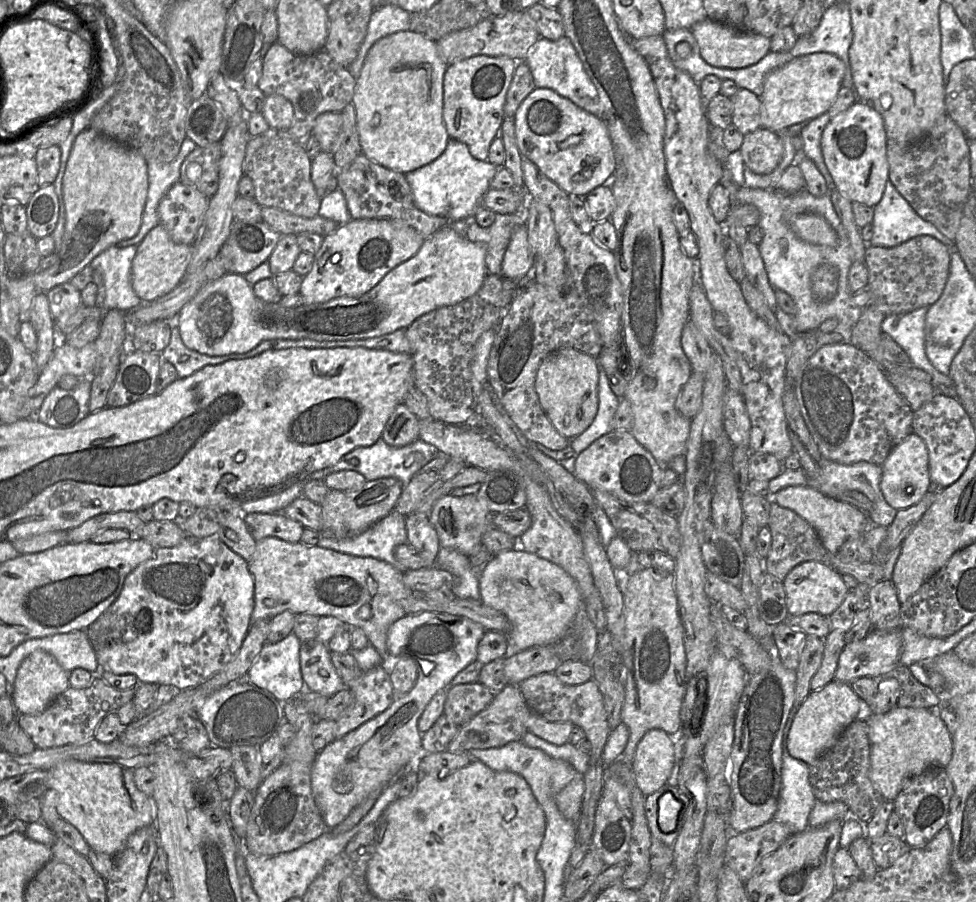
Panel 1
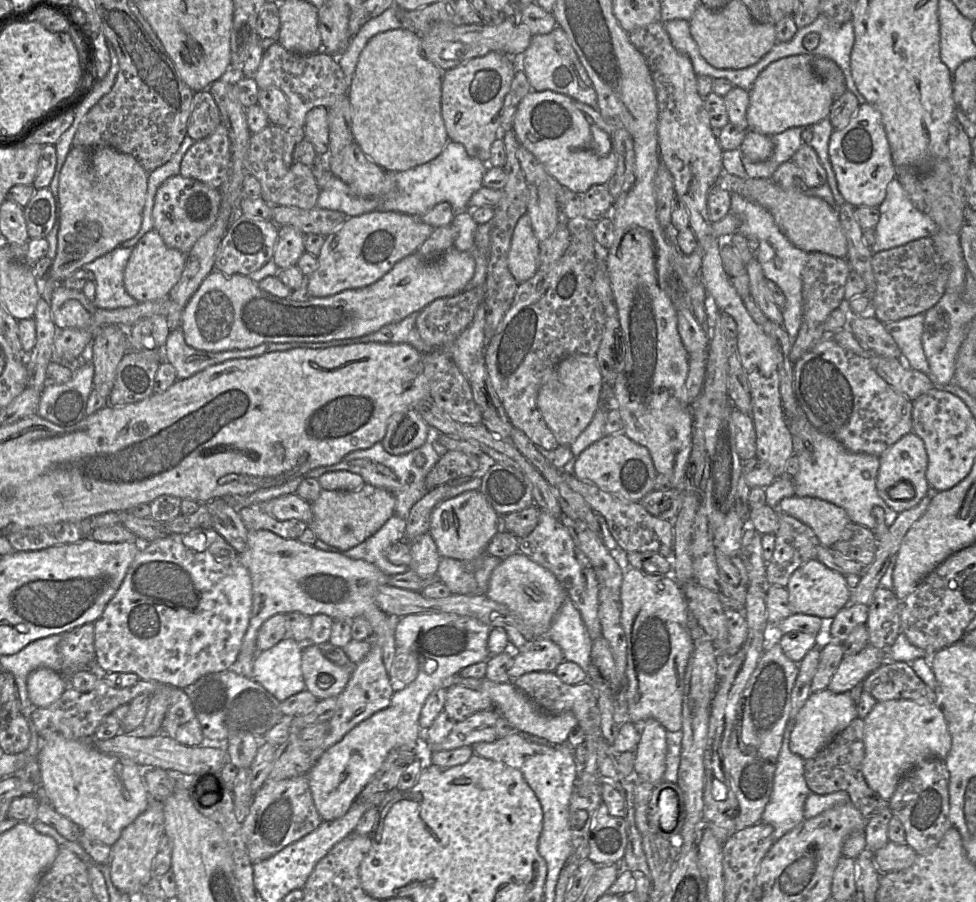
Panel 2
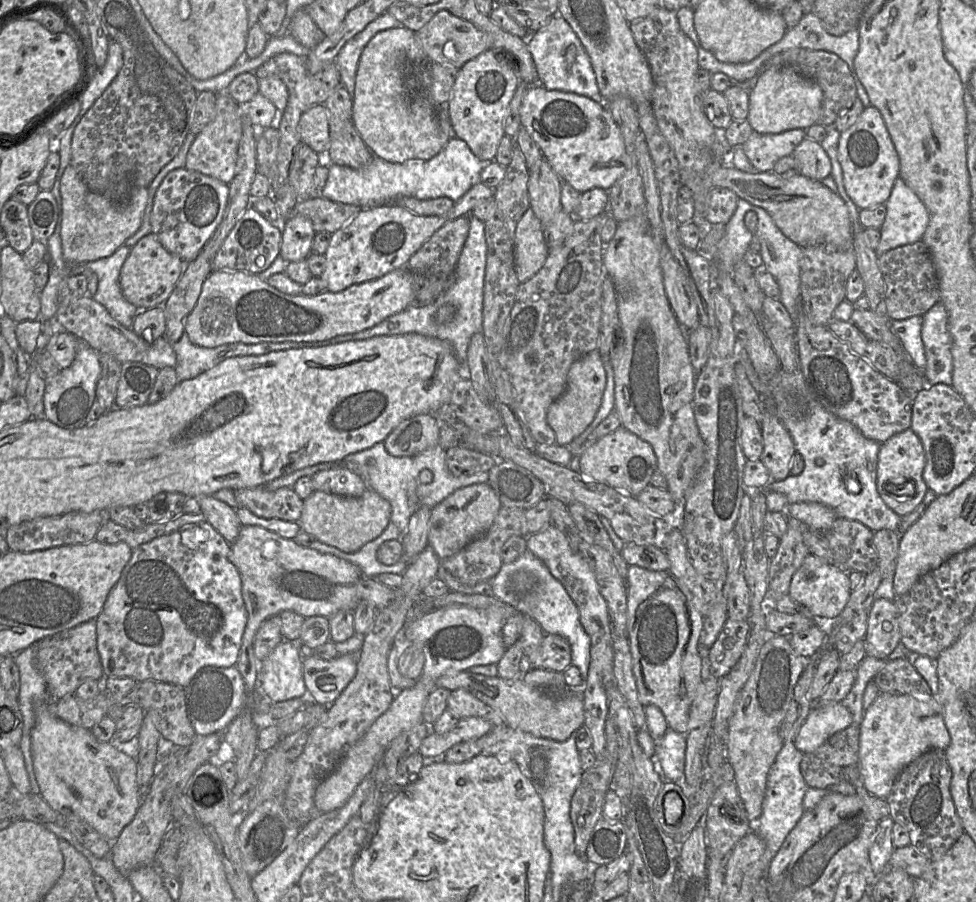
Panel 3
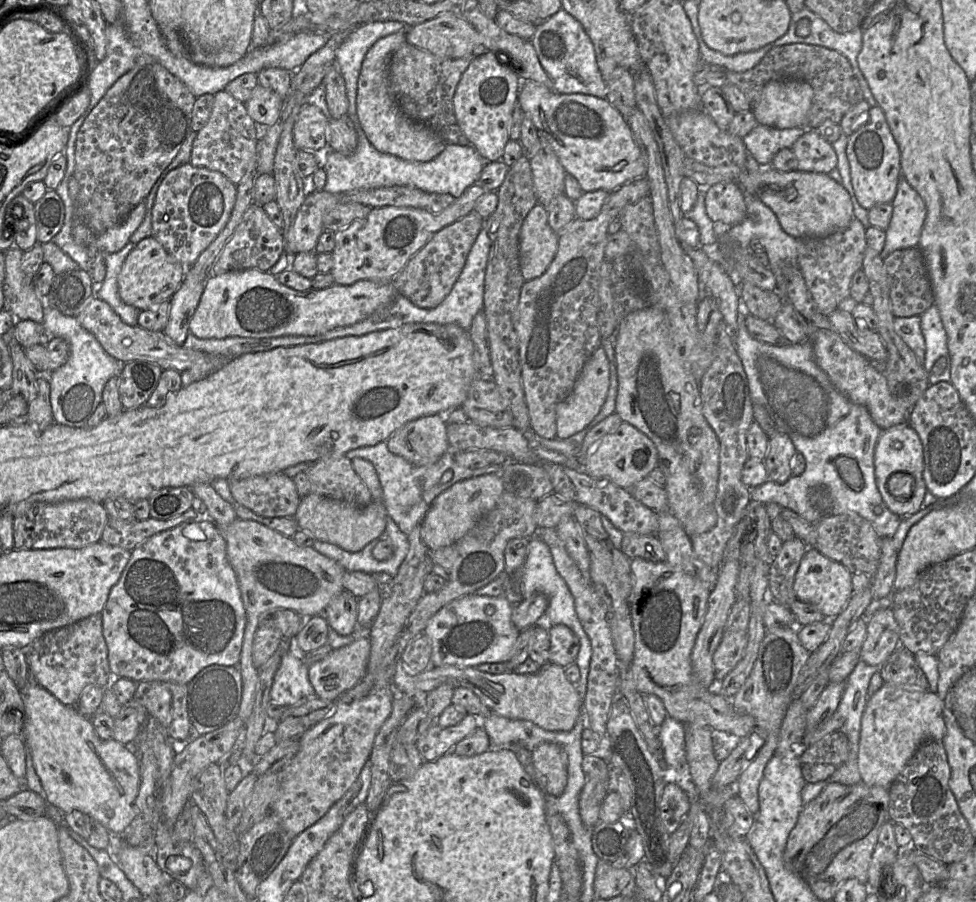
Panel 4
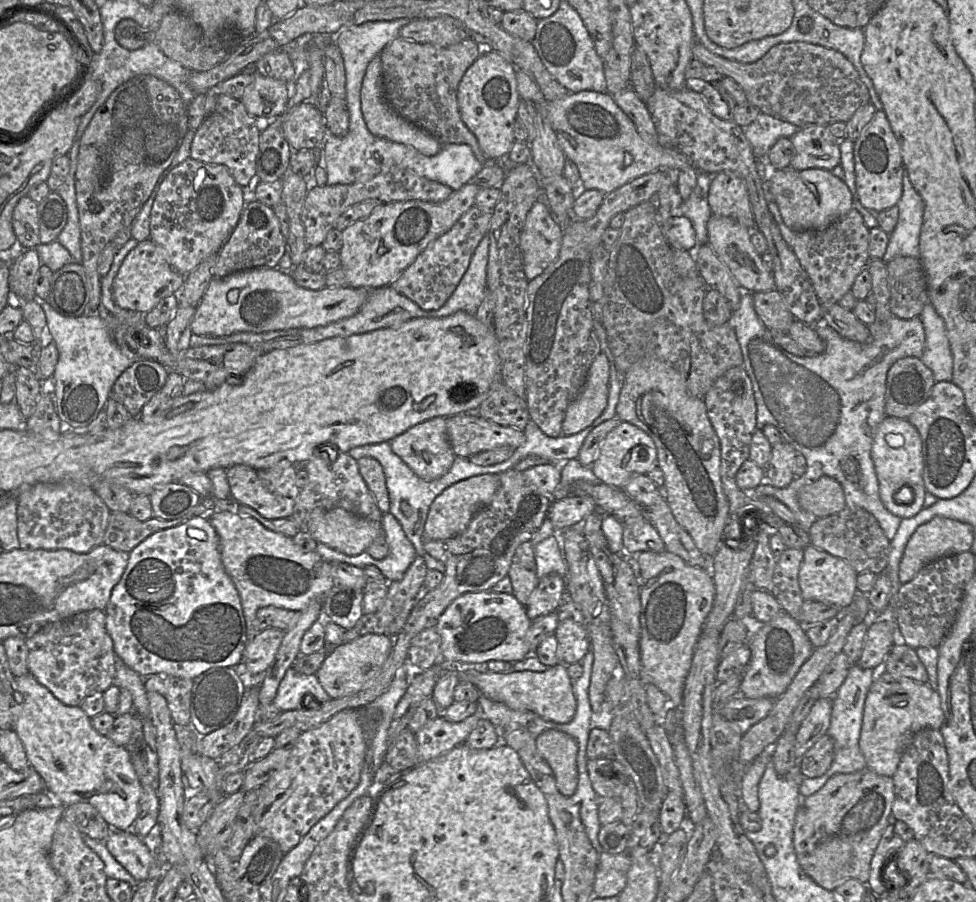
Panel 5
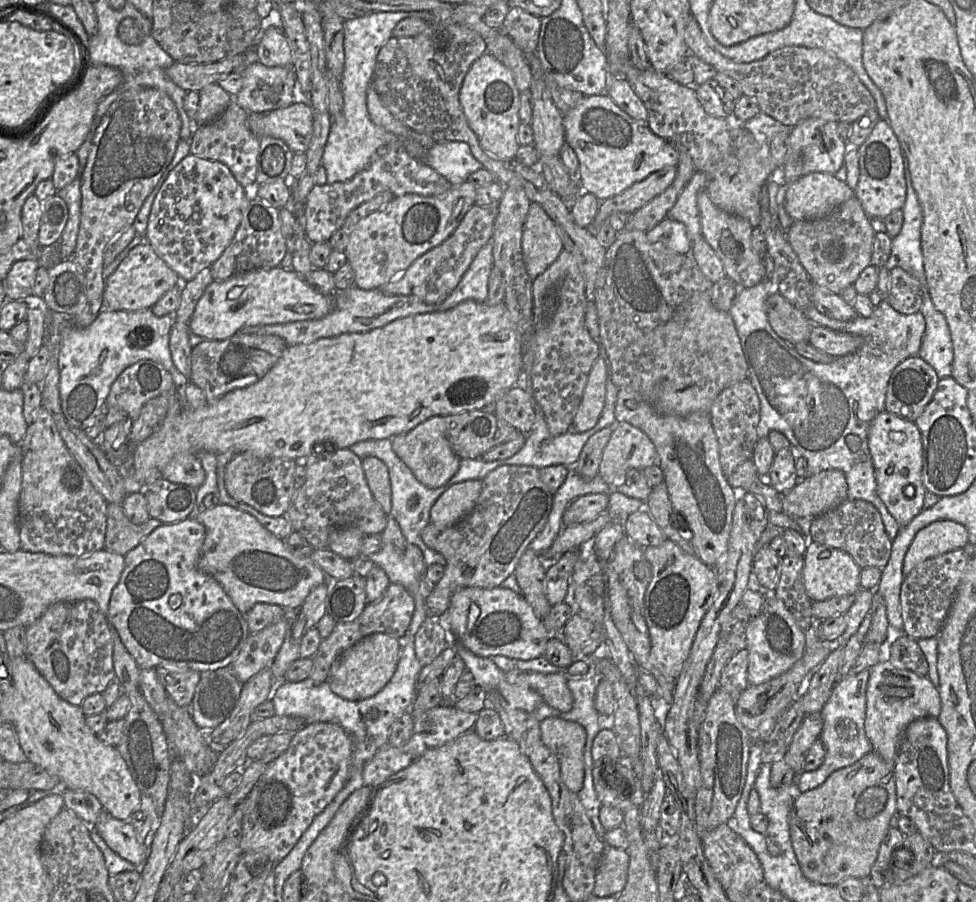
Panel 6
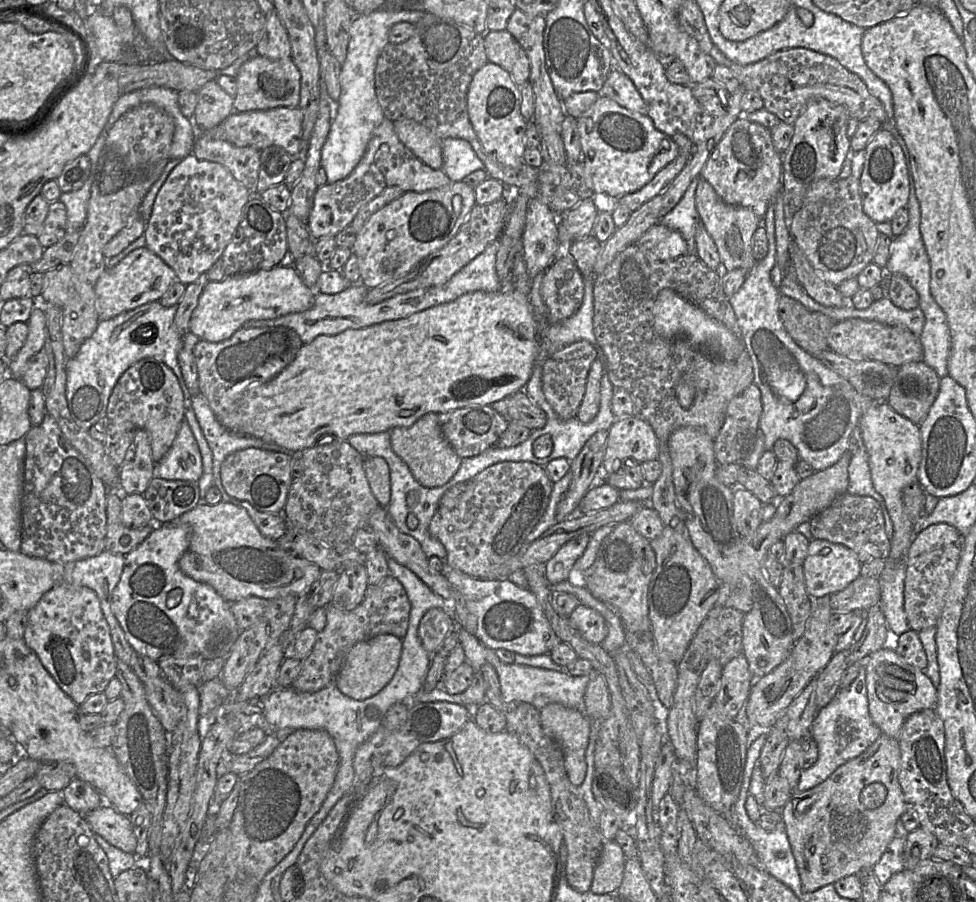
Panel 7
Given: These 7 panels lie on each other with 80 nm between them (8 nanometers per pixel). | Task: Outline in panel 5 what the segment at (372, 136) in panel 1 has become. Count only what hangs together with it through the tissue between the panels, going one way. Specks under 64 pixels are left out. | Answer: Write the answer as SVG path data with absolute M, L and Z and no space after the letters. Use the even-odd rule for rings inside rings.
M380 55L375 56L367 66L361 86L360 102L365 124L372 135L392 142L412 146L424 156L434 156L442 148L443 145L432 135L403 119L388 104L383 92Z

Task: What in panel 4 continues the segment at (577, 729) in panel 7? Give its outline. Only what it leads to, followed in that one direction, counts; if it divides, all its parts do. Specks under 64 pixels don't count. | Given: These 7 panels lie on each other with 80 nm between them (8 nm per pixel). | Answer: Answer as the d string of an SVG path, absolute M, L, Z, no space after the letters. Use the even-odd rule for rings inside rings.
M544 742L532 751L533 766L536 771L535 784L545 793L560 796L567 785L568 757L564 749L555 743Z

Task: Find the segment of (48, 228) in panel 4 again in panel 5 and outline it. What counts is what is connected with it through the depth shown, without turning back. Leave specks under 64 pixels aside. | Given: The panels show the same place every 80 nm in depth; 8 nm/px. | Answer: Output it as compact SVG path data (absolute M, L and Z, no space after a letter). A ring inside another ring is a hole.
M50 191L37 204L40 244L56 241L67 223L68 213L66 203L55 191Z

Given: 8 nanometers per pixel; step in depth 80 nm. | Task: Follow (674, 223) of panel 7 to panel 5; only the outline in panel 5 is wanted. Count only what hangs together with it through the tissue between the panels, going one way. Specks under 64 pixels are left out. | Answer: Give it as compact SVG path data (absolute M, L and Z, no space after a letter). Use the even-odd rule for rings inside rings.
M698 173L696 186L690 196L677 209L671 209L671 217L683 216L690 220L696 234L696 243L700 244L706 244L708 241L707 223L712 215L708 192L712 176Z

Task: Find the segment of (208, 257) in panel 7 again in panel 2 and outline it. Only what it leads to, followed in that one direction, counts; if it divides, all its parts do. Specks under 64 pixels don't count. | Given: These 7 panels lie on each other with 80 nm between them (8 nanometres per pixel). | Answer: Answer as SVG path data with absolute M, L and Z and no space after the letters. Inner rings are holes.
M178 174L166 179L158 188L152 210L154 229L165 244L188 253L195 242L215 222L221 202L221 191L207 184Z

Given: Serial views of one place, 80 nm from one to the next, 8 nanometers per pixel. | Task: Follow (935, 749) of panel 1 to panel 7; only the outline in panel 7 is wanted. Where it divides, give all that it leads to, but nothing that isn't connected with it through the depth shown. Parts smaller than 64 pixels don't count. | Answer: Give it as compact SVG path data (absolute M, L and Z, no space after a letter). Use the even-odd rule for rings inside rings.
M881 648L866 660L866 689L869 714L882 734L897 738L904 721L923 709L936 709L937 688L930 678L905 661L894 650Z

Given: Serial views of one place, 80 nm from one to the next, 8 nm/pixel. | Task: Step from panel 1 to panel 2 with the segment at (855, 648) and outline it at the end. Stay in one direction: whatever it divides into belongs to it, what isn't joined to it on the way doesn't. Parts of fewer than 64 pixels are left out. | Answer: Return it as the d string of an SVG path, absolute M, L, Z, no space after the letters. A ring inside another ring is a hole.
M868 644L856 655L843 657L827 689L837 694L850 692L886 661L886 650Z

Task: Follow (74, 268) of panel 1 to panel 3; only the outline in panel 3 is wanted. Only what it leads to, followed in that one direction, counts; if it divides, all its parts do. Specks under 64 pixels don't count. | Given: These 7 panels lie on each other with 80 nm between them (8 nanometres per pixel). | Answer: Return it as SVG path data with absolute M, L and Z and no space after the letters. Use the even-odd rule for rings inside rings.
M71 164L62 175L60 194L61 246L67 264L86 263L112 255L140 228L148 200L148 189L138 187L125 204L117 205L109 198L90 191Z

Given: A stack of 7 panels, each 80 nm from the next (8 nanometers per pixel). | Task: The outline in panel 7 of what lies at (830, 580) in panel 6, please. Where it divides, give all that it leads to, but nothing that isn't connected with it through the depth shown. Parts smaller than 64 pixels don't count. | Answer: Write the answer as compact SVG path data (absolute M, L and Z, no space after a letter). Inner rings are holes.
M813 539L803 563L805 584L811 598L832 595L861 576L862 563L850 548Z

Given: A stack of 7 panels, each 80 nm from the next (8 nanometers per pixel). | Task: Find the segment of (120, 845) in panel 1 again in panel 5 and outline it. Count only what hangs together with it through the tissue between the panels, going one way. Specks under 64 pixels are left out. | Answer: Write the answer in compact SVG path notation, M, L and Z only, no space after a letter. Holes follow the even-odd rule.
M30 673L15 677L13 690L13 730L25 748L29 765L45 781L46 791L53 792L64 806L89 803L112 829L131 830L139 813L141 784L125 747L118 746L107 736L99 734L93 728L91 718L80 706L63 704Z

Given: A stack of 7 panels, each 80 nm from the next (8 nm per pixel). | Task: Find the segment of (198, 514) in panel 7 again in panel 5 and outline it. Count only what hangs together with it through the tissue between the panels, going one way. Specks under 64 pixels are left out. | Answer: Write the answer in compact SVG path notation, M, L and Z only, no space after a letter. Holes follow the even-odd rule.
M215 511L209 521L220 540L223 566L241 599L248 641L257 632L257 611L266 606L302 612L313 600L321 600L335 585L331 565L316 551L301 550L291 538L273 532L252 517L234 511Z

